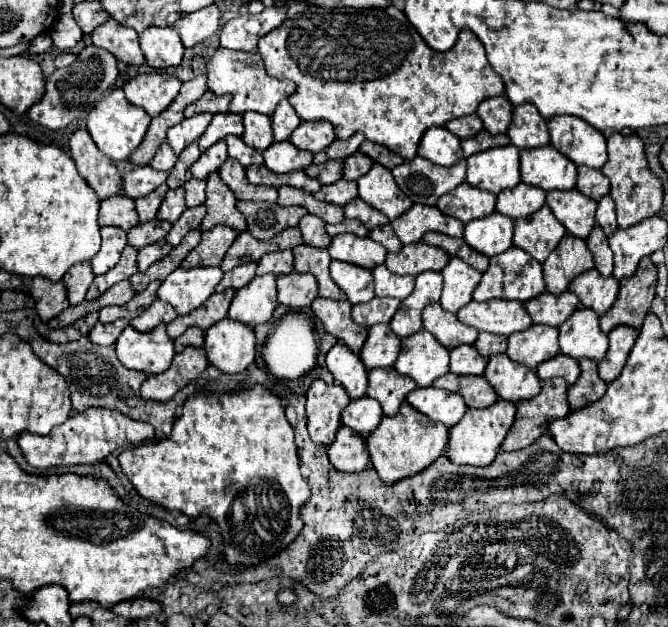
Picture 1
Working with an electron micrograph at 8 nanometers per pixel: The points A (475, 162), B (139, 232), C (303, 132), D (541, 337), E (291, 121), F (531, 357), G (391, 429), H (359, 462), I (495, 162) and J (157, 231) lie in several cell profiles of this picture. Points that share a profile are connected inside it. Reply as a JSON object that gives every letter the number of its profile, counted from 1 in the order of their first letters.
{"A":1,"B":2,"C":3,"D":4,"E":5,"F":4,"G":6,"H":7,"I":1,"J":2}

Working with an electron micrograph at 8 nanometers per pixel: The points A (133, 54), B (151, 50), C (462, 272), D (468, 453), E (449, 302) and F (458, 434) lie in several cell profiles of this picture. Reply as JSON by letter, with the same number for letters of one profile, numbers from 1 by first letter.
{"A":1,"B":2,"C":3,"D":4,"E":3,"F":4}

